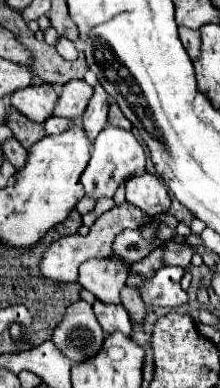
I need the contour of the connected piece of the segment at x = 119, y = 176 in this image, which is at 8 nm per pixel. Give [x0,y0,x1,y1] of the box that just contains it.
[81,125,147,201]

